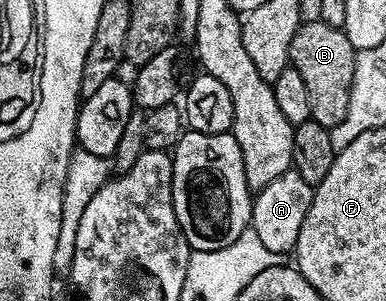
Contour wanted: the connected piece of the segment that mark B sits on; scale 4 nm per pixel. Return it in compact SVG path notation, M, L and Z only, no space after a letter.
M307 20L296 30L296 38L292 38L290 47L290 64L304 78L308 99L312 102L310 118L320 122L320 126L332 129L344 122L344 114L348 114L348 102L352 94L352 78L354 77L354 58L356 49L348 42L345 31L336 26L328 26L324 21Z

